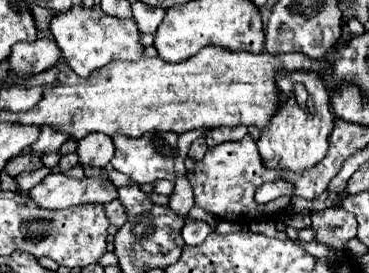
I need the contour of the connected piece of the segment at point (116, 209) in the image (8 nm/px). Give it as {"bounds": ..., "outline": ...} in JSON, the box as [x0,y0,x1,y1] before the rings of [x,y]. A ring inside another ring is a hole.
{"bounds":[105,199,127,227],"outline":[[[115,199],[115,201],[107,203],[105,209],[107,209],[107,217],[109,217],[109,221],[111,221],[113,225],[117,225],[117,227],[123,227],[123,223],[127,221],[127,213],[125,213],[121,201]]]}

